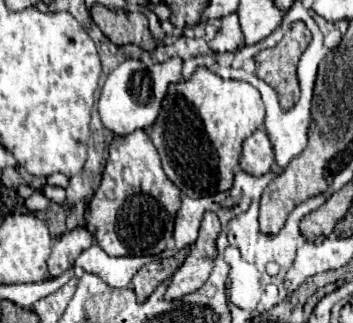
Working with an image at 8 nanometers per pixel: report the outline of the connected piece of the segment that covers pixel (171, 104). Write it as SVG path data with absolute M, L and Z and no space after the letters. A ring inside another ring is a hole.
M198 68L190 80L172 84L164 98L164 108L150 130L150 138L160 152L166 176L190 198L226 192L232 186L242 142L264 124L264 104L260 92L248 82L222 80Z

